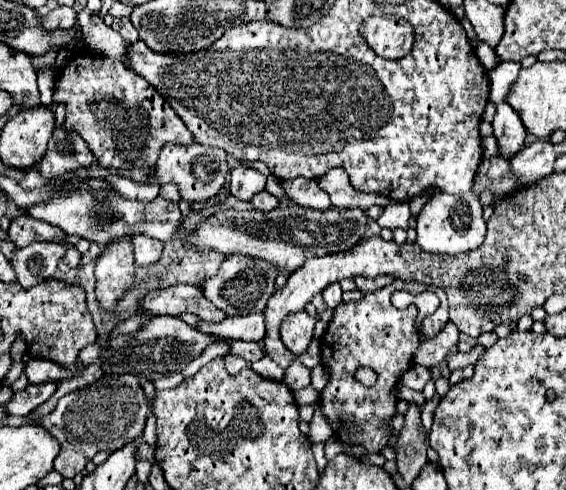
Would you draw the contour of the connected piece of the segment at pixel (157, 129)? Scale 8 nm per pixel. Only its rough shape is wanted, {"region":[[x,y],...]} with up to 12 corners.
{"region":[[74,51],[54,85],[96,161],[154,185],[192,133],[140,75]]}

